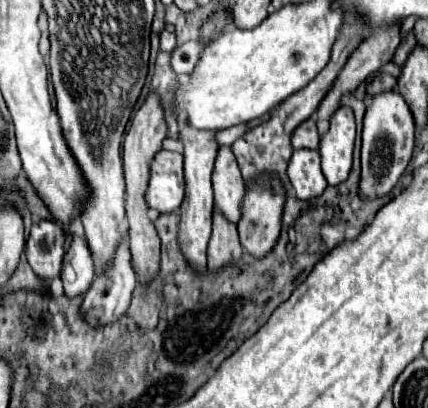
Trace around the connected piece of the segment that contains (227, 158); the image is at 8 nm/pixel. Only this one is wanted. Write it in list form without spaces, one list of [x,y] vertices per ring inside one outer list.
[[[229,146],[219,148],[213,170],[215,208],[233,224],[241,218],[241,202],[245,198],[245,182],[241,178],[237,160]]]

